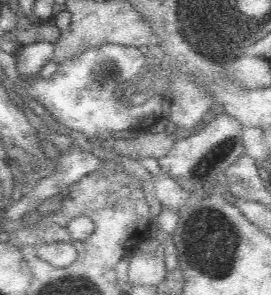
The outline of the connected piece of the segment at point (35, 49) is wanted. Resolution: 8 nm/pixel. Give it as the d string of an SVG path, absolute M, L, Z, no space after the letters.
M34 42L30 46L20 46L16 50L16 60L18 60L18 72L22 78L34 78L38 72L54 58L56 44L48 42Z

